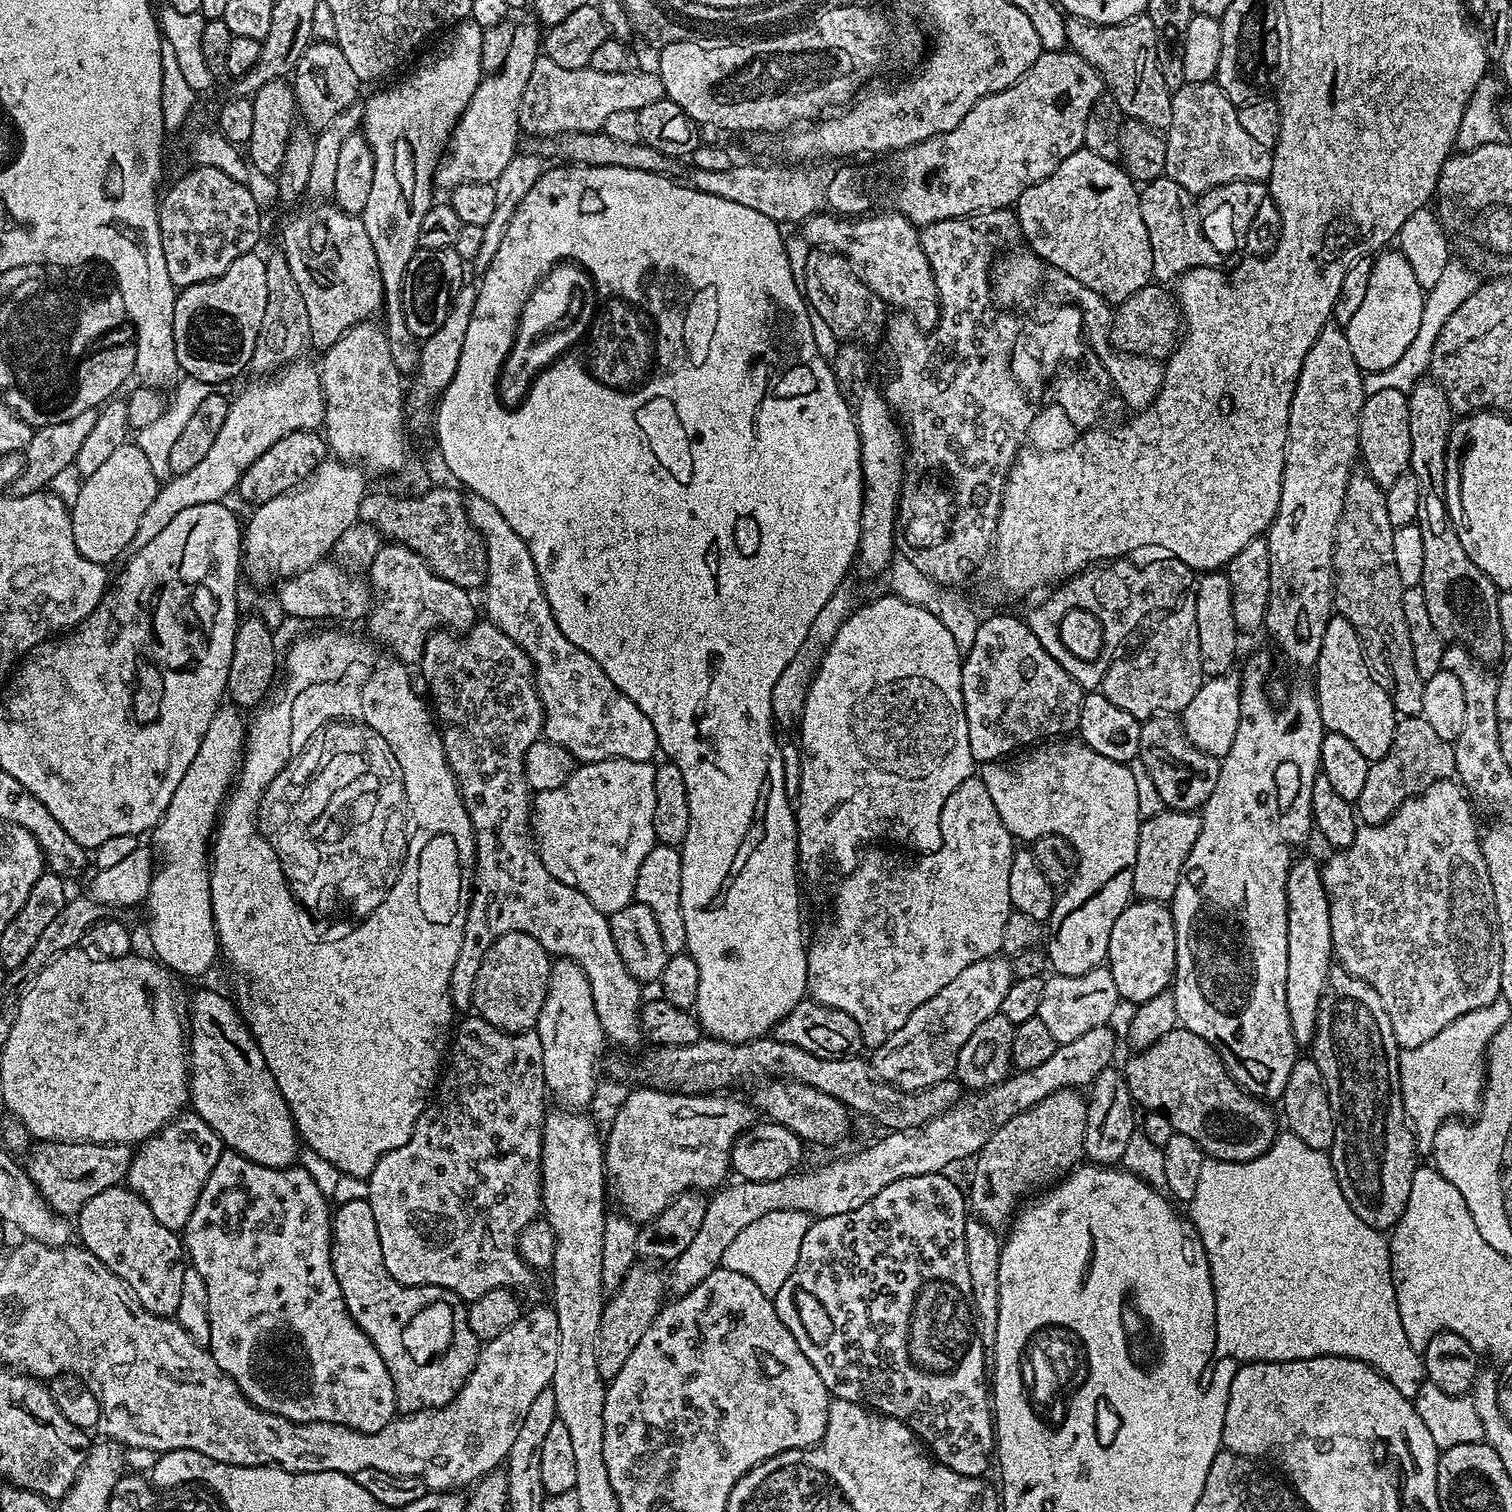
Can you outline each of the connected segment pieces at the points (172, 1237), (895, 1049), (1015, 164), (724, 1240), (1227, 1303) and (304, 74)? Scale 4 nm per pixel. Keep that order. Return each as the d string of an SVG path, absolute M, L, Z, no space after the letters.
M117 1186L102 1190L102 1194L94 1194L94 1198L90 1198L90 1202L86 1202L86 1206L82 1206L82 1210L76 1213L74 1228L78 1233L79 1243L114 1274L118 1274L118 1278L126 1282L126 1286L135 1294L138 1302L142 1302L142 1306L150 1310L150 1314L165 1318L175 1317L182 1295L182 1274L186 1267L184 1245L177 1233L166 1230L166 1226L162 1226L162 1222L158 1222L158 1218L150 1214L150 1206L146 1206L146 1202L138 1198L138 1194L134 1194L127 1186Z
M1003 954L987 956L962 970L954 982L949 982L930 998L930 1002L922 1002L910 1018L906 1018L906 1026L902 1030L894 1030L884 1044L879 1044L871 1053L870 1067L878 1080L886 1084L893 1084L896 1088L903 1088L906 1092L917 1092L919 1088L929 1088L938 1082L949 1079L956 1071L958 1054L962 1046L966 1046L966 1038L986 1022L986 1018L997 1015L1002 1006L1002 998L1006 998L1006 990L1010 990L1014 977L1012 975L1012 961Z
M1041 51L1034 66L1030 66L1012 88L983 96L954 130L946 130L946 134L926 138L926 142L895 153L895 211L907 216L911 224L923 226L959 216L974 216L978 212L1012 208L1022 190L1054 174L1070 154L1084 147L1087 116L1101 103L1100 92L1102 96L1104 91L1099 74L1077 52Z
M1105 1026L1086 1030L1086 1034L1082 1034L1082 1038L1074 1038L1074 1042L1057 1044L1049 1060L1034 1066L1034 1070L1013 1071L1007 1080L992 1088L983 1089L979 1094L967 1095L956 1107L936 1116L922 1128L911 1128L905 1132L889 1131L877 1144L870 1145L857 1156L832 1160L801 1176L789 1174L766 1182L737 1179L736 1184L725 1183L707 1197L706 1214L702 1217L698 1235L671 1265L671 1291L673 1288L676 1296L684 1296L691 1288L698 1286L702 1278L714 1274L714 1270L721 1267L722 1254L726 1254L730 1242L734 1242L734 1238L738 1238L738 1234L742 1234L742 1230L750 1226L750 1222L762 1218L762 1214L806 1212L812 1218L850 1214L850 1210L866 1206L866 1202L870 1202L870 1198L874 1198L878 1190L886 1190L890 1182L914 1178L918 1174L944 1172L951 1164L956 1164L967 1156L968 1159L975 1157L981 1146L1019 1112L1025 1112L1030 1106L1042 1102L1042 1098L1063 1088L1080 1090L1083 1089L1083 1084L1084 1087L1091 1085L1098 1074L1102 1074L1102 1070L1113 1063L1116 1036L1110 1029L1111 1027Z
M1284 1130L1271 1148L1253 1160L1205 1159L1194 1198L1187 1201L1186 1208L1210 1262L1216 1311L1215 1355L1219 1359L1278 1362L1345 1356L1361 1360L1387 1376L1394 1390L1414 1398L1418 1418L1426 1422L1437 1449L1485 1443L1472 1399L1446 1394L1446 1390L1426 1382L1423 1355L1410 1346L1410 1338L1402 1330L1402 1318L1398 1318L1389 1237L1379 1228L1366 1226L1354 1214L1342 1194L1342 1186L1338 1186L1327 1151L1314 1150L1314 1146L1306 1146L1302 1138Z
M319 39L309 44L302 54L290 83L296 91L299 115L303 123L313 130L330 126L330 122L334 122L342 110L357 103L356 91L362 88L362 81L354 74L350 62L346 62L346 54L342 54L340 47L331 40Z

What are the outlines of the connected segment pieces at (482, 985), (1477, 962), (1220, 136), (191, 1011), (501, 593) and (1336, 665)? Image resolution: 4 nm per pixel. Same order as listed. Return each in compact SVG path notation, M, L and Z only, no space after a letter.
M507 932L499 936L486 950L482 962L478 966L478 974L472 983L472 1008L475 1015L495 1028L504 1032L526 1032L536 1027L536 1019L542 1010L542 1002L546 1002L546 990L550 982L552 960L548 951L536 939L525 932Z
M1455 779L1439 780L1434 782L1434 786L1427 788L1421 796L1407 800L1386 822L1357 827L1354 842L1350 842L1350 846L1333 851L1332 857L1322 864L1324 885L1330 902L1330 934L1335 959L1344 971L1359 980L1364 980L1374 990L1378 990L1378 998L1382 998L1382 1006L1390 1018L1392 1033L1401 1049L1421 1046L1464 1014L1478 1010L1479 1007L1489 1006L1495 1000L1501 999L1502 942L1500 932L1496 928L1494 890L1490 882L1490 874L1486 870L1486 862L1482 858L1481 833L1478 828L1476 832L1476 820L1472 817L1471 807L1473 808L1473 805L1465 789Z
M1215 81L1179 85L1171 100L1170 126L1165 133L1164 175L1193 196L1230 181L1266 182L1273 169L1271 151L1250 138L1238 121L1239 109Z
M212 988L191 993L186 1008L186 1047L188 1049L188 1094L191 1111L218 1134L225 1149L271 1168L290 1168L298 1160L298 1133L288 1100L282 1098L280 1083L270 1074L264 1052L252 1036L239 1008L231 999Z
M469 495L466 507L486 550L482 612L532 659L536 692L544 707L543 739L562 746L577 762L585 764L596 760L651 761L652 755L657 755L658 745L650 718L606 678L602 666L590 654L578 650L558 630L526 542L510 530L510 522L486 498Z
M1333 614L1328 620L1326 635L1322 638L1322 650L1316 659L1314 675L1316 675L1314 695L1325 729L1342 734L1342 738L1347 738L1370 762L1382 758L1386 750L1390 750L1390 742L1394 742L1398 713L1388 697L1388 689L1380 683L1369 668L1354 626L1350 626L1350 622L1346 622L1344 616Z

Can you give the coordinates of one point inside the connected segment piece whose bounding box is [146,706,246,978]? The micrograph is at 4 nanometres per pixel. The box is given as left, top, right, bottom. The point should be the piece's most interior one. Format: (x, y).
(180, 927)

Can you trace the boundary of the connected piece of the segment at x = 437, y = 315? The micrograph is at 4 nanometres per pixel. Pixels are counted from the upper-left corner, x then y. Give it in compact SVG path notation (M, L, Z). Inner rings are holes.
M455 247L442 250L417 248L406 266L406 274L402 278L400 291L402 314L413 336L417 338L429 336L434 334L434 330L438 330L438 326L442 326L457 288L465 283L464 268L466 268L466 262L458 258Z

